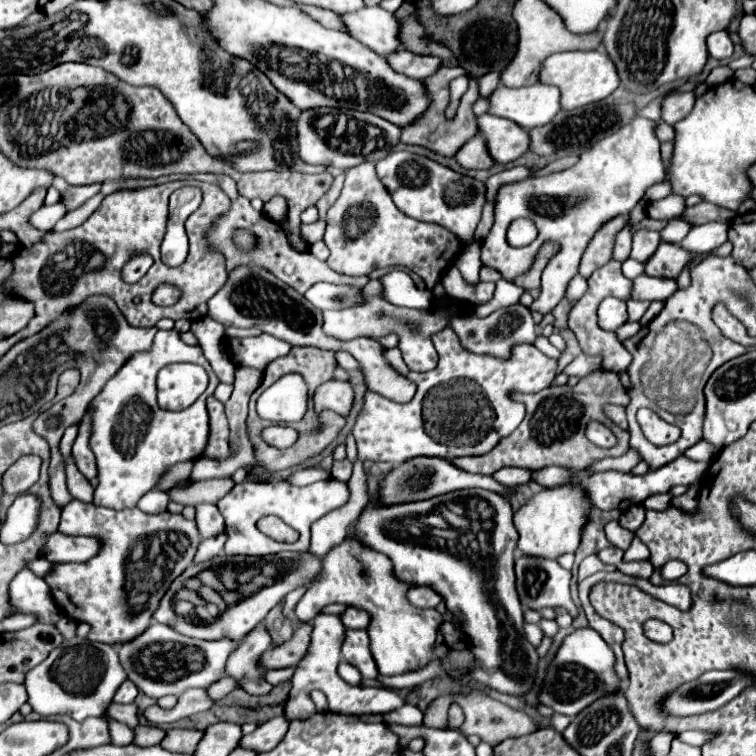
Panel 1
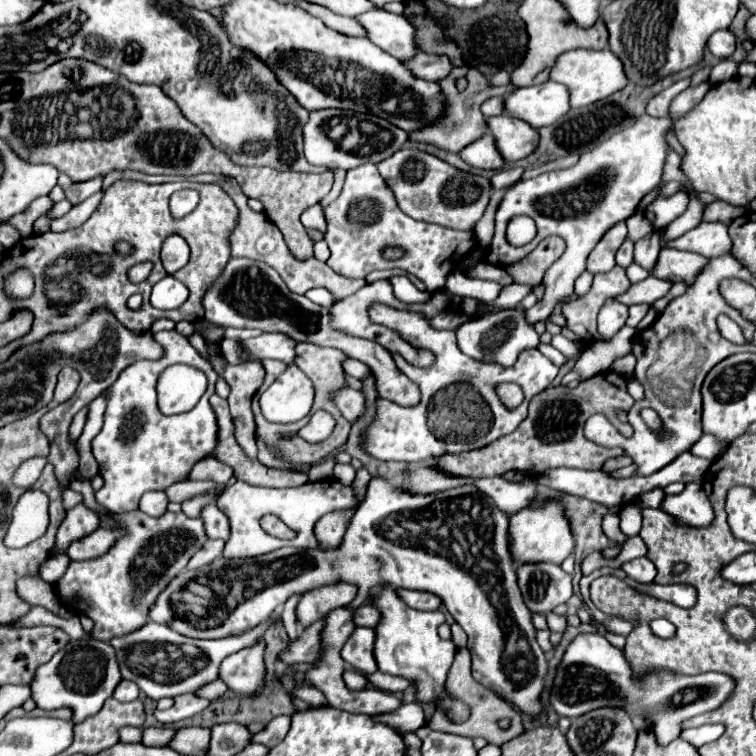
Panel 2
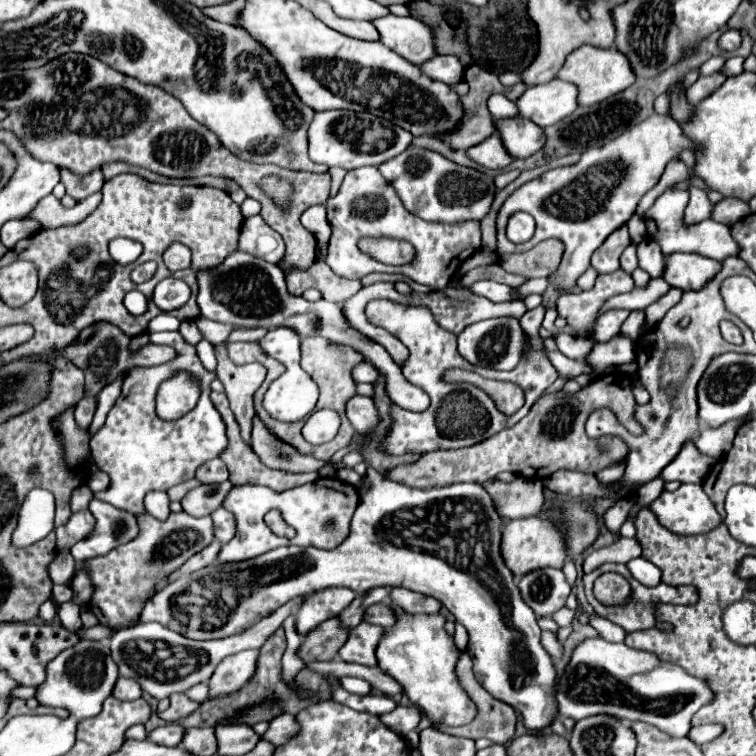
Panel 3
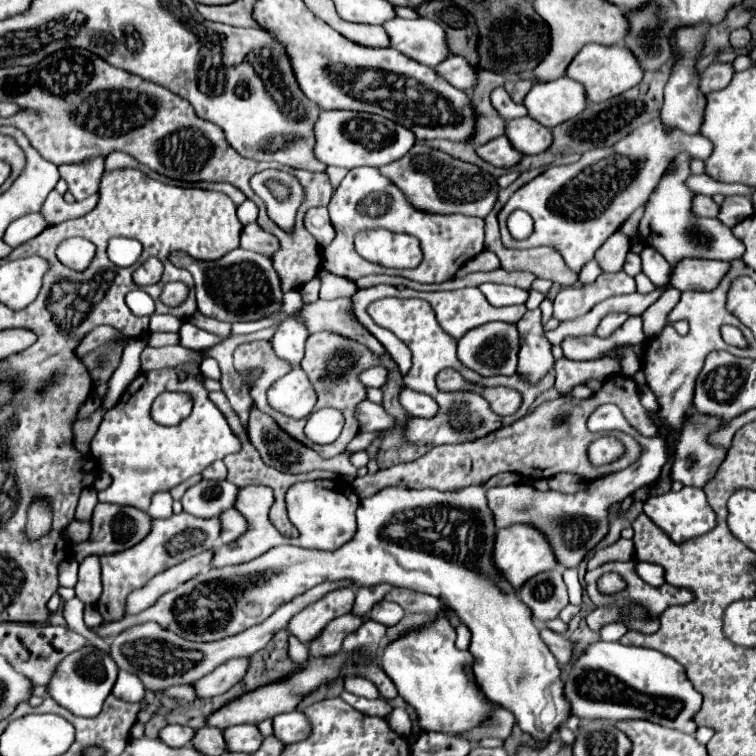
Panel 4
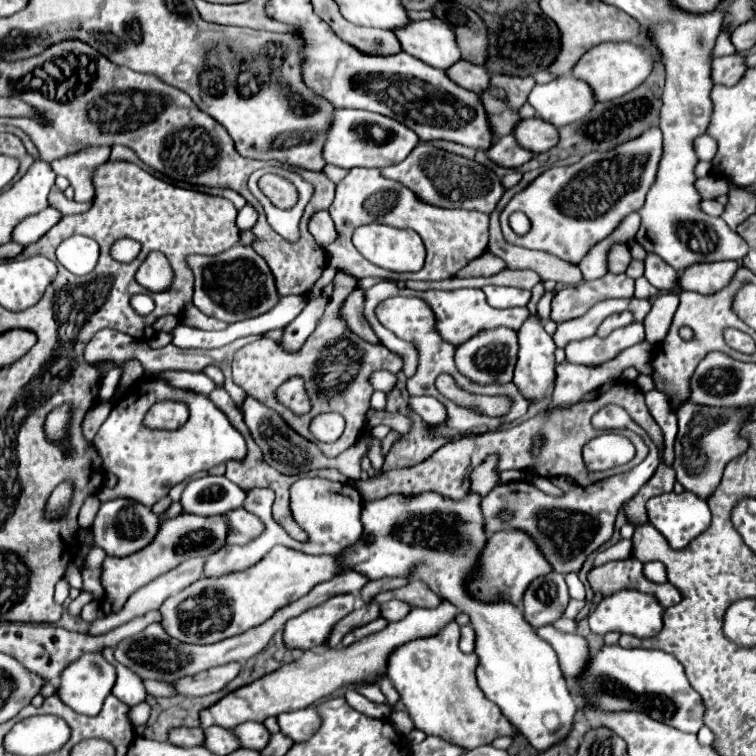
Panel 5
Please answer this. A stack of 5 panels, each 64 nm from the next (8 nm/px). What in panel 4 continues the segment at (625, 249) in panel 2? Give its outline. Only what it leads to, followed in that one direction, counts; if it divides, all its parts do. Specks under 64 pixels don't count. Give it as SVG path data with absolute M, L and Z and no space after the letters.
M628 252L626 262L624 262L624 272L630 276L636 276L640 270L642 270L640 268L640 256L636 256L634 252Z

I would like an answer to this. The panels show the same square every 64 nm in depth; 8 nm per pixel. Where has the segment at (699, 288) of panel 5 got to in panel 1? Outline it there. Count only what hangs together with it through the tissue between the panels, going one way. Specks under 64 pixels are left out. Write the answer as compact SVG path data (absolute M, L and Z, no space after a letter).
M662 242L658 244L656 252L648 258L644 264L644 274L648 276L660 276L660 278L676 278L680 270L688 264L690 252L684 252L680 244Z

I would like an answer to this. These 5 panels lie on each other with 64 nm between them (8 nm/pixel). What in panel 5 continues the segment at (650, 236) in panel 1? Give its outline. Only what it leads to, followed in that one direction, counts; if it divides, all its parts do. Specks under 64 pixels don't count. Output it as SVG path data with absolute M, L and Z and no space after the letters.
M652 252L646 254L646 260L644 260L644 266L646 266L646 272L644 276L648 278L648 282L652 286L656 286L658 290L662 292L670 292L674 288L678 288L678 272L664 264L664 260Z

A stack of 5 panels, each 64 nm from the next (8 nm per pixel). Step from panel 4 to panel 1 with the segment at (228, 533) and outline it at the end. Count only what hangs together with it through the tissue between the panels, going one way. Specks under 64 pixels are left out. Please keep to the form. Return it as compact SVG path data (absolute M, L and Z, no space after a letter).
M198 504L196 506L196 526L200 532L200 538L208 538L224 530L224 518L216 504Z

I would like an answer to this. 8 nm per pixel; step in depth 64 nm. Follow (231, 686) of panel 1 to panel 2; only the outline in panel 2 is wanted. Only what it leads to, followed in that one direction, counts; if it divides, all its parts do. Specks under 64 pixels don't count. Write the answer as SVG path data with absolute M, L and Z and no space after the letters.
M220 678L214 680L214 682L210 682L210 684L206 684L206 686L202 686L202 688L198 690L198 694L204 696L204 698L208 698L208 700L218 700L218 698L222 698L226 692L228 692L228 688L224 686L224 680L220 682Z

